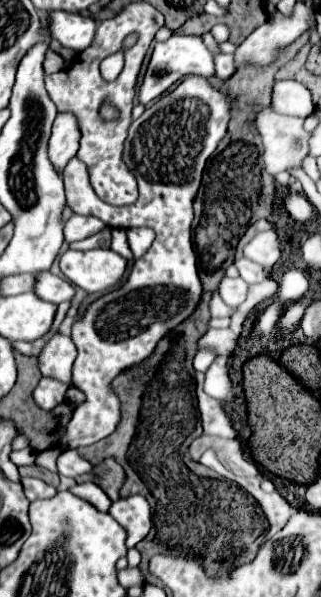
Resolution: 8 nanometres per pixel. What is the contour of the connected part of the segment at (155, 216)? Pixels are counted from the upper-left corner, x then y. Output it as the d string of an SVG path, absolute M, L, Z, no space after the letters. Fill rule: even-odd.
M185 77L173 91L167 95L161 95L159 101L147 105L143 115L135 119L129 127L127 141L123 143L123 157L131 173L137 177L139 183L139 199L133 205L125 207L113 207L101 201L91 189L91 181L87 177L87 165L73 157L65 171L65 197L67 205L77 215L93 215L99 217L109 227L151 227L155 231L155 241L149 247L149 251L135 261L129 279L119 289L99 297L95 303L89 305L83 319L73 325L73 343L77 345L77 359L73 365L73 385L85 393L85 403L79 405L73 413L73 419L69 421L69 427L63 437L65 447L81 447L81 445L93 445L99 439L111 435L115 431L115 425L119 421L119 399L109 397L109 381L113 381L121 371L127 371L139 363L143 363L155 349L155 345L177 325L181 325L191 313L195 313L203 283L197 273L197 257L191 243L191 221L193 221L193 201L195 193L201 185L201 175L205 169L207 159L215 151L217 143L223 139L227 131L229 121L229 105L221 91L213 89L203 77Z

